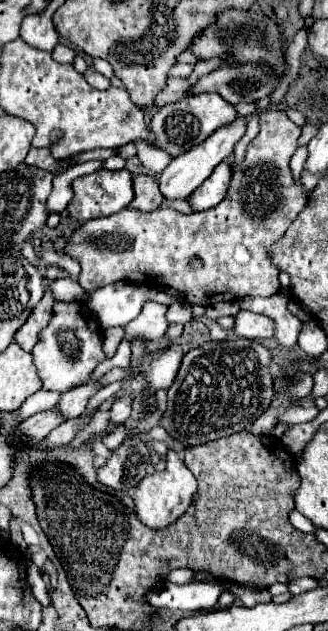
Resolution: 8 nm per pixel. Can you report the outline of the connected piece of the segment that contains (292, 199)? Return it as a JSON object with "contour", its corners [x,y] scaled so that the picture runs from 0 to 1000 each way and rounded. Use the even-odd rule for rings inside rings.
{"contour":[[[817,173],[793,179],[793,211],[774,217],[774,223],[756,230],[750,255],[738,261],[707,265],[707,290],[695,300],[695,309],[677,315],[671,325],[561,341],[518,328],[488,328],[476,334],[421,334],[409,328],[384,328],[378,334],[341,341],[341,344],[305,344],[256,350],[244,360],[220,366],[220,372],[201,379],[195,401],[207,401],[220,410],[232,410],[250,423],[250,458],[287,461],[329,448],[360,445],[396,445],[396,448],[445,448],[451,455],[488,458],[488,455],[530,455],[549,464],[561,464],[561,474],[591,483],[659,483],[671,477],[713,477],[738,471],[829,471],[854,461],[848,445],[848,426],[829,420],[829,388],[848,385],[890,347],[933,328],[939,309],[927,306],[921,293],[890,284],[884,274],[884,249],[896,246],[909,233],[915,201],[884,192],[884,185],[854,173]],[[579,407],[616,410],[616,426],[591,429],[573,426],[567,410]]]}

